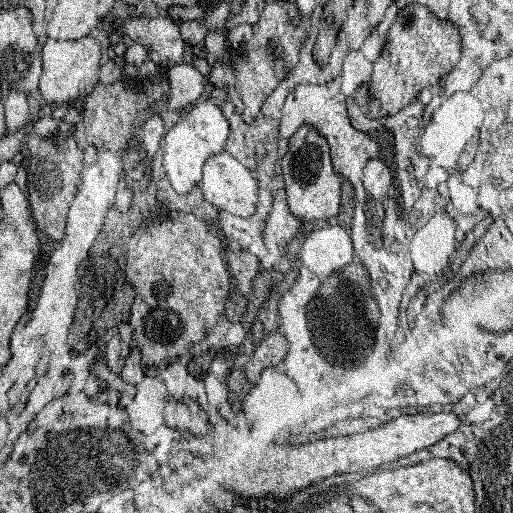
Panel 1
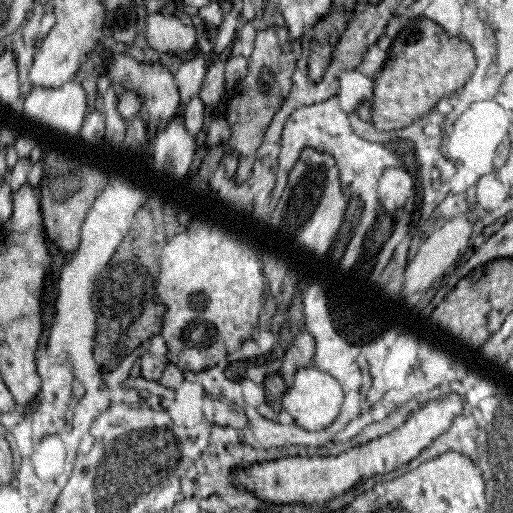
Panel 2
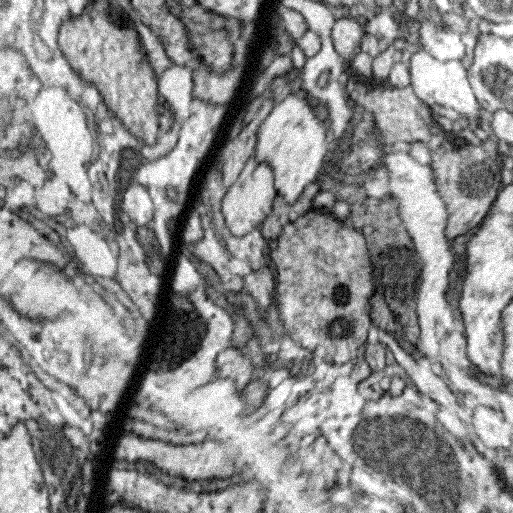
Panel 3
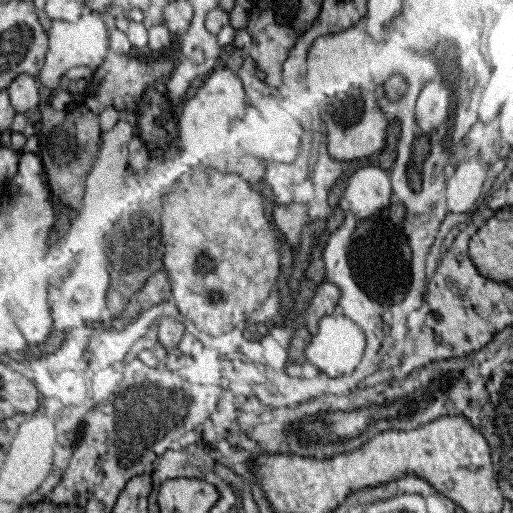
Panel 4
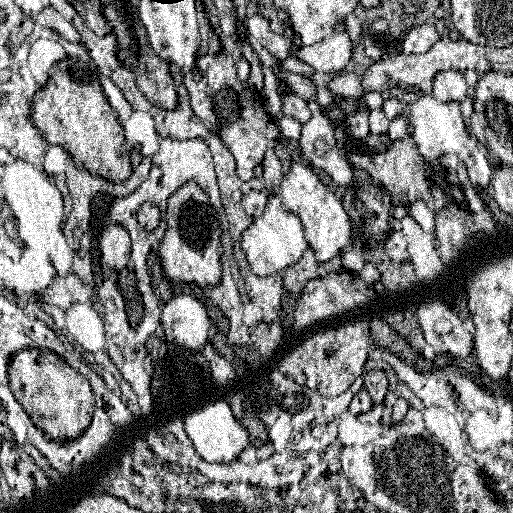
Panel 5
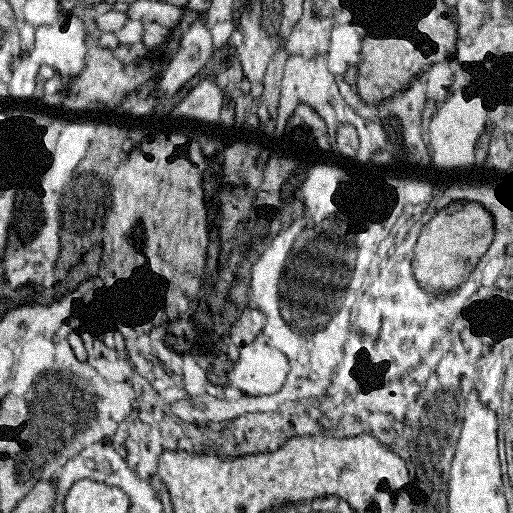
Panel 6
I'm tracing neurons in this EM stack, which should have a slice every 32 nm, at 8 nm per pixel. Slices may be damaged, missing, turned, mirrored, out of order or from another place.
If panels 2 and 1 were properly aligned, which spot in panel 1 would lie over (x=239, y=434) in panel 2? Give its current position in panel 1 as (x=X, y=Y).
(x=200, y=443)

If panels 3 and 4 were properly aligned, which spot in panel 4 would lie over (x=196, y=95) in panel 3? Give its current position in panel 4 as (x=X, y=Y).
(x=363, y=13)

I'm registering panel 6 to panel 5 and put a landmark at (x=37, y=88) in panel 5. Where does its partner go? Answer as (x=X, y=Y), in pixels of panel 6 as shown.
(x=454, y=6)

